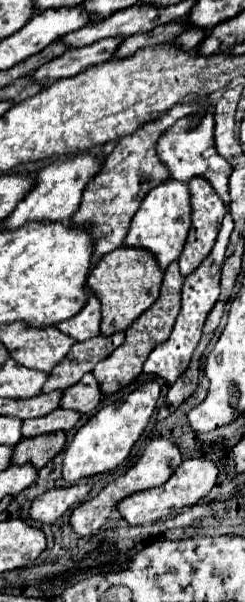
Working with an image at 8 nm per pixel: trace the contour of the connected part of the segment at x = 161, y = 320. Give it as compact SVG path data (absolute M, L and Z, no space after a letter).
M178 261L170 263L168 269L164 271L164 281L162 281L162 287L160 287L160 299L156 299L152 303L150 309L146 309L128 329L126 329L126 339L124 343L110 355L106 357L102 363L98 363L94 367L94 377L98 379L100 383L100 389L102 393L110 395L110 393L116 393L120 387L128 385L130 381L134 381L140 373L142 373L142 365L146 361L146 357L150 355L150 351L160 345L162 341L166 341L170 337L170 331L174 327L174 321L176 321L176 315L180 311L180 289L182 289L182 273L178 269Z

